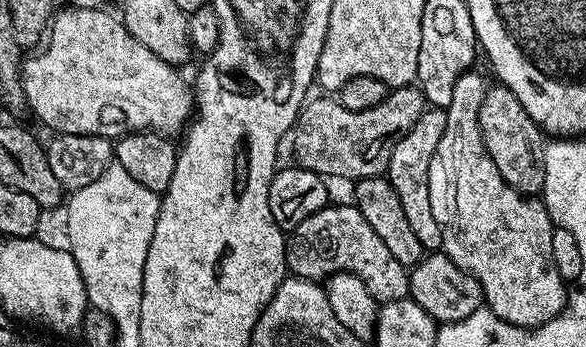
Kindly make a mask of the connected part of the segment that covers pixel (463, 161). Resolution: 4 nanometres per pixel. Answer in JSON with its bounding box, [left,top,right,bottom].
[429,72,567,326]

